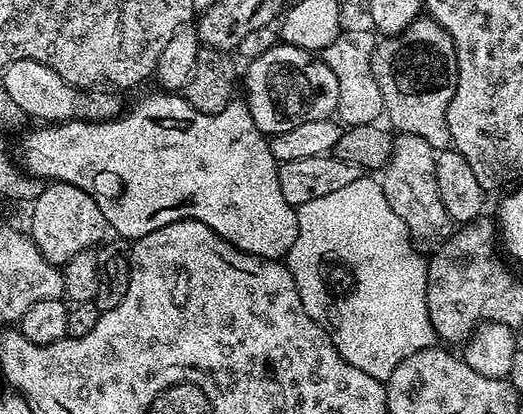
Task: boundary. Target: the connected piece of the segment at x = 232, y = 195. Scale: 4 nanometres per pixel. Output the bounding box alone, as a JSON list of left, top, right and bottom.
[23,93,298,260]

